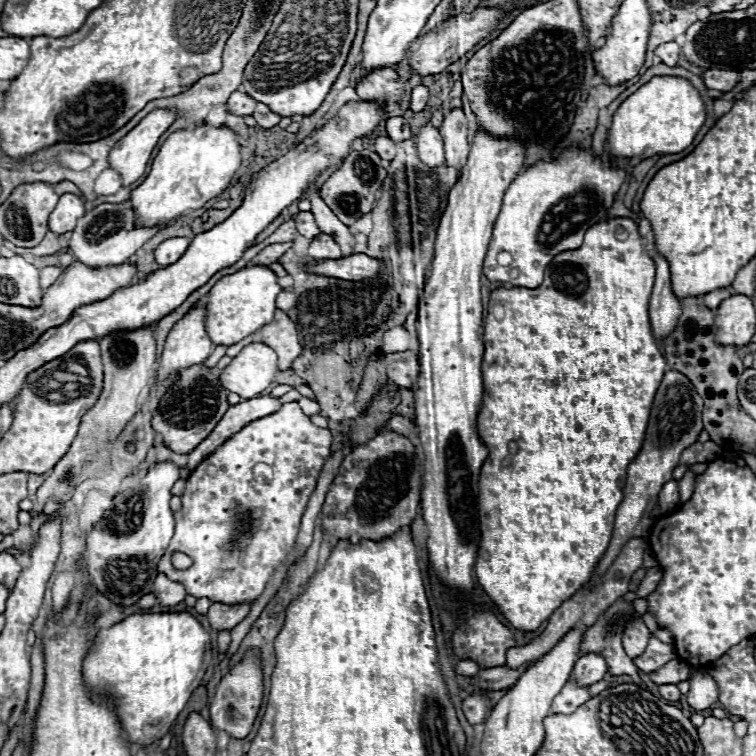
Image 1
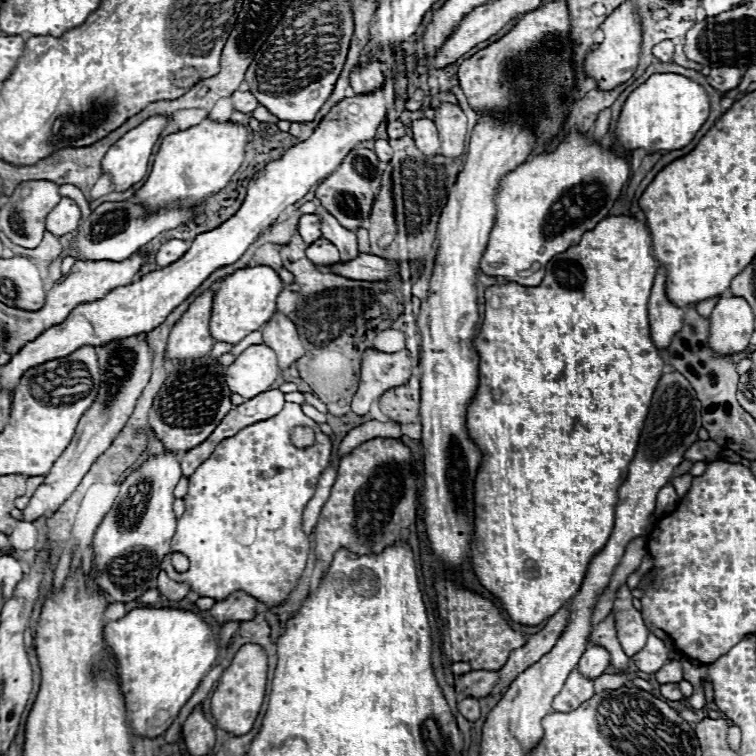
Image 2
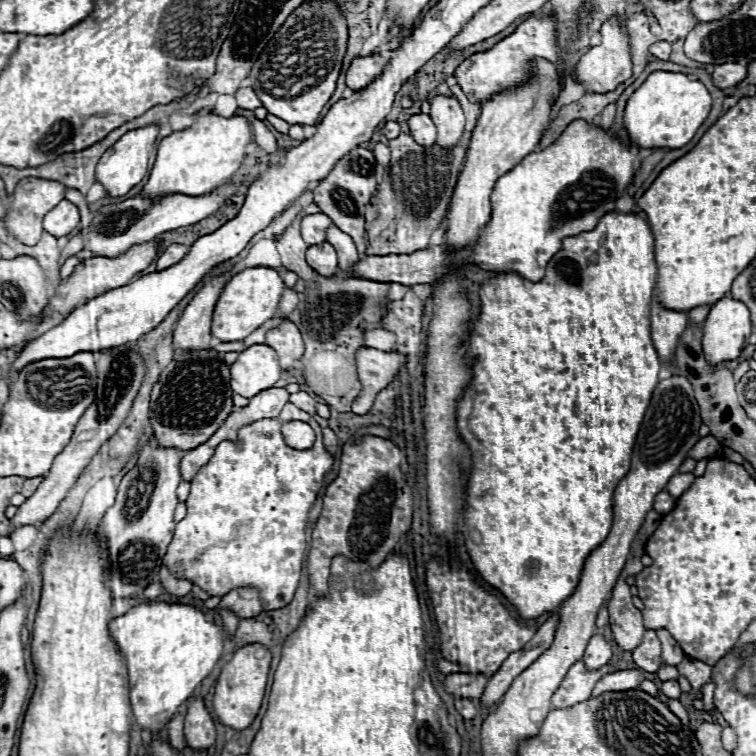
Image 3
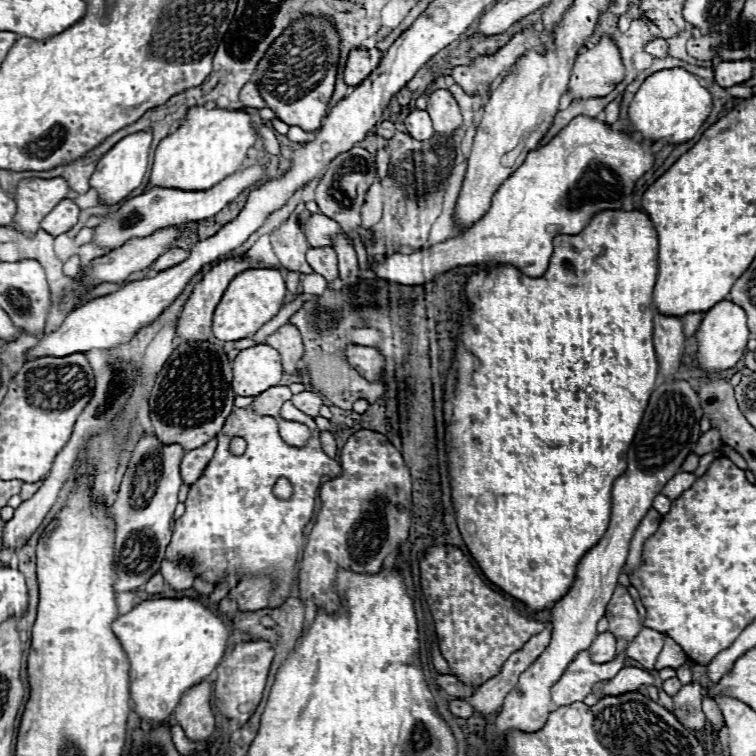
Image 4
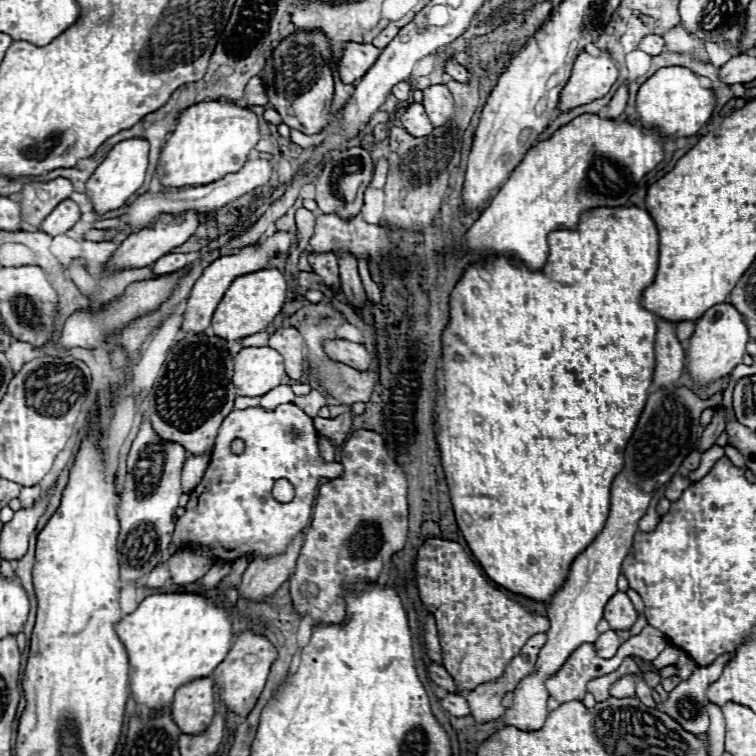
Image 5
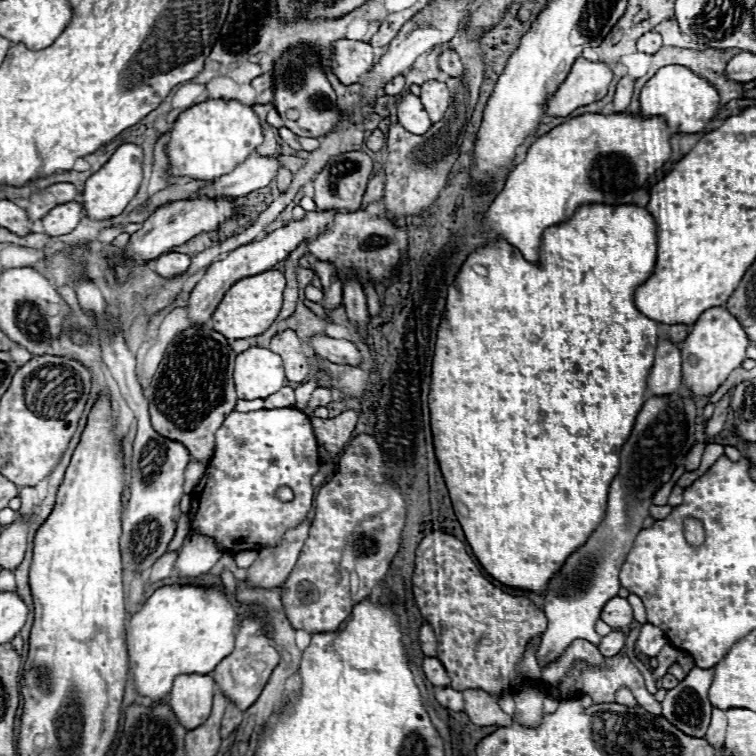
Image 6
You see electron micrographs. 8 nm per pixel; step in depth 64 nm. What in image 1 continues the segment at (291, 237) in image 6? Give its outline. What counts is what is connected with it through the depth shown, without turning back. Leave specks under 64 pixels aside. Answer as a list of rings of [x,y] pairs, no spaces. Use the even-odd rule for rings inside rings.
[[[204,306],[192,308],[168,334],[160,366],[154,380],[164,382],[184,368],[202,364],[214,350],[214,342],[204,330]]]

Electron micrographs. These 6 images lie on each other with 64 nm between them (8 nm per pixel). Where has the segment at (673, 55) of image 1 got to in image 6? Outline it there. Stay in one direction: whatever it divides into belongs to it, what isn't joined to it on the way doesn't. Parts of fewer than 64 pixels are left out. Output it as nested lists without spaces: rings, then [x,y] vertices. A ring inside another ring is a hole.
[[[646,32],[640,40],[638,40],[638,50],[646,52],[646,54],[654,54],[662,48],[662,36],[658,32]]]

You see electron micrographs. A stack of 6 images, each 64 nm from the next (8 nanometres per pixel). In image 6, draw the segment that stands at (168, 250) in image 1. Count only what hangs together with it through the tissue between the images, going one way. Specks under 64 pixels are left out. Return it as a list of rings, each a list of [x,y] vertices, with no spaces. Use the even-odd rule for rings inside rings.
[[[164,254],[156,260],[154,270],[164,278],[176,278],[182,272],[186,272],[188,266],[190,266],[190,256],[188,254]]]

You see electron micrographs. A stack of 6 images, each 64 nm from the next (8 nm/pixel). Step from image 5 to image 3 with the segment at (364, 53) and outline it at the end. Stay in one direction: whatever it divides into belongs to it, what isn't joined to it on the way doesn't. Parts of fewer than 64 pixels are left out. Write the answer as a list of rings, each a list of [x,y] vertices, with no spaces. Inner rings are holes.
[[[372,54],[372,56],[364,56],[364,58],[354,58],[348,72],[346,72],[346,84],[348,88],[352,88],[354,92],[366,88],[368,84],[372,84],[386,68],[386,58],[382,58],[380,54]]]

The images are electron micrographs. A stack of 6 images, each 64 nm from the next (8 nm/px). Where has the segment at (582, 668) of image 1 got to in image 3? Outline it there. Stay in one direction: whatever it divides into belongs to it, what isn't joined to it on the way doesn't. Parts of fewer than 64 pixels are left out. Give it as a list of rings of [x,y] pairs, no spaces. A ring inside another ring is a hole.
[[[594,634],[582,656],[586,670],[596,670],[596,668],[606,666],[610,662],[610,658],[612,658],[612,646],[604,640],[604,636]]]

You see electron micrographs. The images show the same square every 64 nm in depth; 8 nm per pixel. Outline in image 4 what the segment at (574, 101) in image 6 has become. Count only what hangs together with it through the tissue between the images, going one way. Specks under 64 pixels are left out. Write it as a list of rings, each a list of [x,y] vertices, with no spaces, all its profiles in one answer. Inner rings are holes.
[[[604,34],[594,48],[578,56],[568,90],[574,94],[574,100],[606,96],[606,92],[612,92],[624,78],[626,66],[622,62],[620,48],[612,36]]]

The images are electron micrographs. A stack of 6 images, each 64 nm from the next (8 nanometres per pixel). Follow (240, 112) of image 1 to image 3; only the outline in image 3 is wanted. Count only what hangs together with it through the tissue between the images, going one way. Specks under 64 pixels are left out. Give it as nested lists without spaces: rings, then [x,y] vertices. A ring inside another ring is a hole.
[[[240,88],[234,96],[238,100],[238,106],[244,108],[244,110],[256,110],[256,108],[262,106],[262,102],[258,100],[258,96],[254,94],[252,88]]]

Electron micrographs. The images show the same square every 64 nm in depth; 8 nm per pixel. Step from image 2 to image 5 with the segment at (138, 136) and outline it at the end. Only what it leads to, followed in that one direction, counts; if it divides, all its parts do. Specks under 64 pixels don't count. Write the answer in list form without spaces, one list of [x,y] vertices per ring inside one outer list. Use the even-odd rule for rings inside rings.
[[[128,138],[128,140],[118,142],[108,152],[104,162],[94,170],[94,174],[86,182],[86,194],[90,196],[96,212],[102,214],[102,212],[108,212],[108,210],[122,208],[124,202],[142,186],[144,174],[146,174],[146,168],[148,168],[148,150],[150,150],[148,140]]]

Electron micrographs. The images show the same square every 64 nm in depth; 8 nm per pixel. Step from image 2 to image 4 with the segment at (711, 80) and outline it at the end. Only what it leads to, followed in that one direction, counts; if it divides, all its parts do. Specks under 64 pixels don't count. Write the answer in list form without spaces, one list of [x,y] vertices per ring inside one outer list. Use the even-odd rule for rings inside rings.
[[[728,60],[728,62],[722,62],[714,68],[714,80],[722,88],[746,82],[752,74],[754,74],[752,60]]]

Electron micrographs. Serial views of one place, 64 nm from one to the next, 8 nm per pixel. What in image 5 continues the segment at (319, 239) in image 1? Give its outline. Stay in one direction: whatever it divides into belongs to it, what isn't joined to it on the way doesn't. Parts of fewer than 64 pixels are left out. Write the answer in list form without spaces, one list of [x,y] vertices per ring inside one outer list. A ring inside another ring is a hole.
[[[310,252],[308,254],[308,262],[310,262],[312,270],[322,276],[326,286],[334,286],[340,280],[338,278],[338,258],[332,252],[328,252],[328,254]]]

